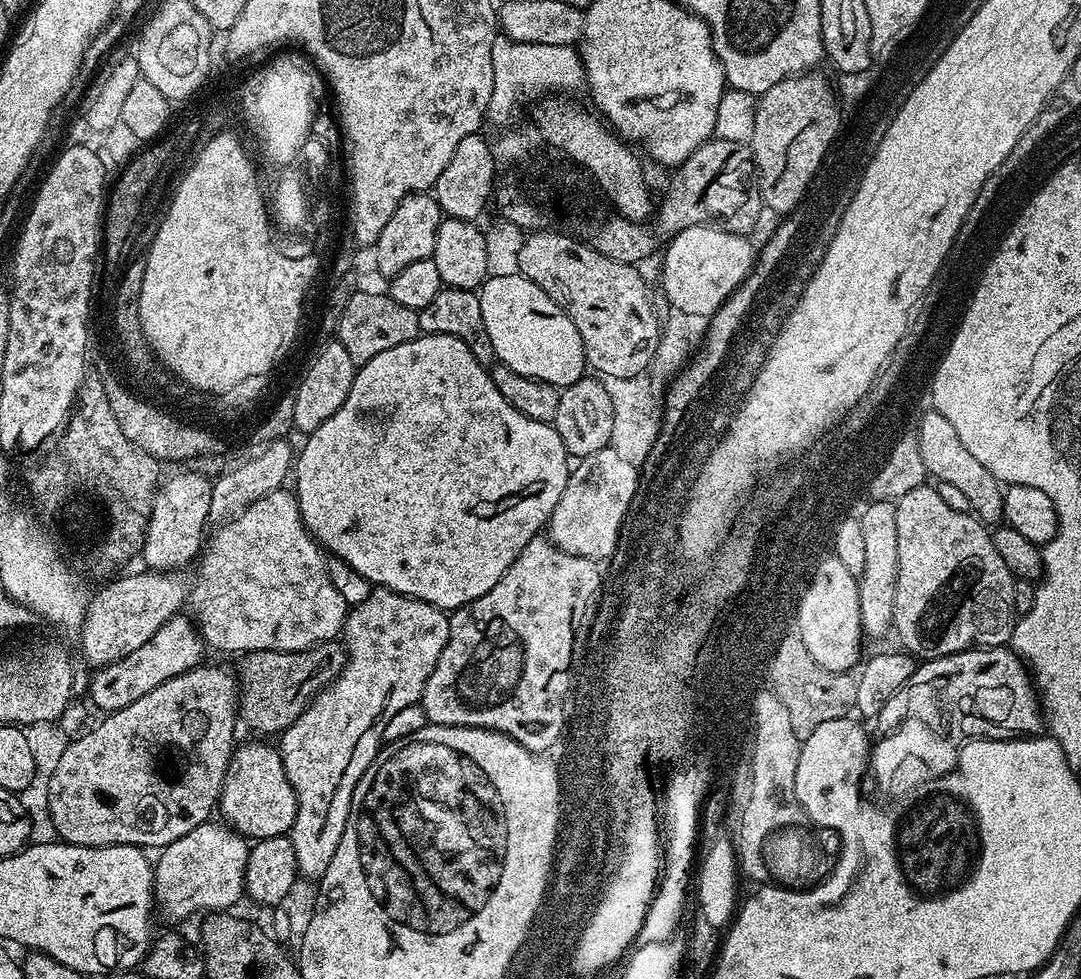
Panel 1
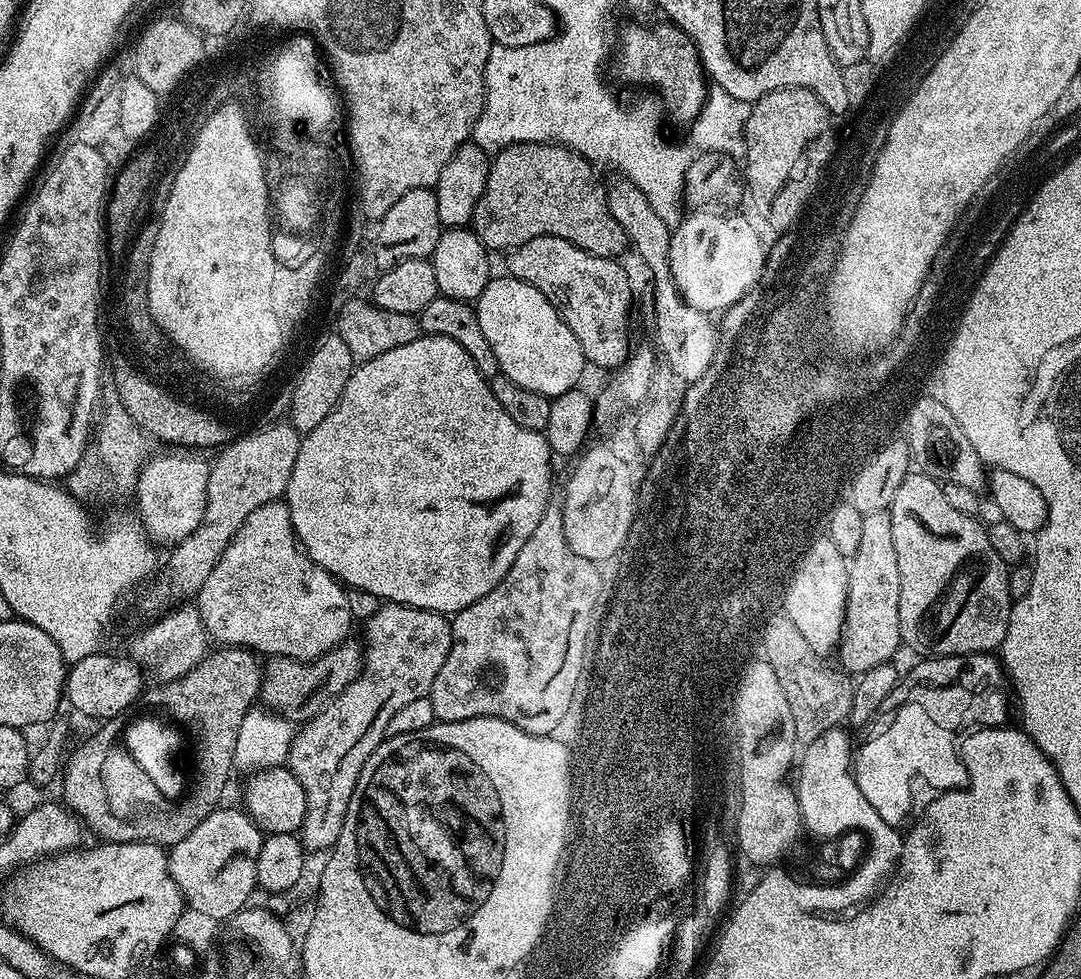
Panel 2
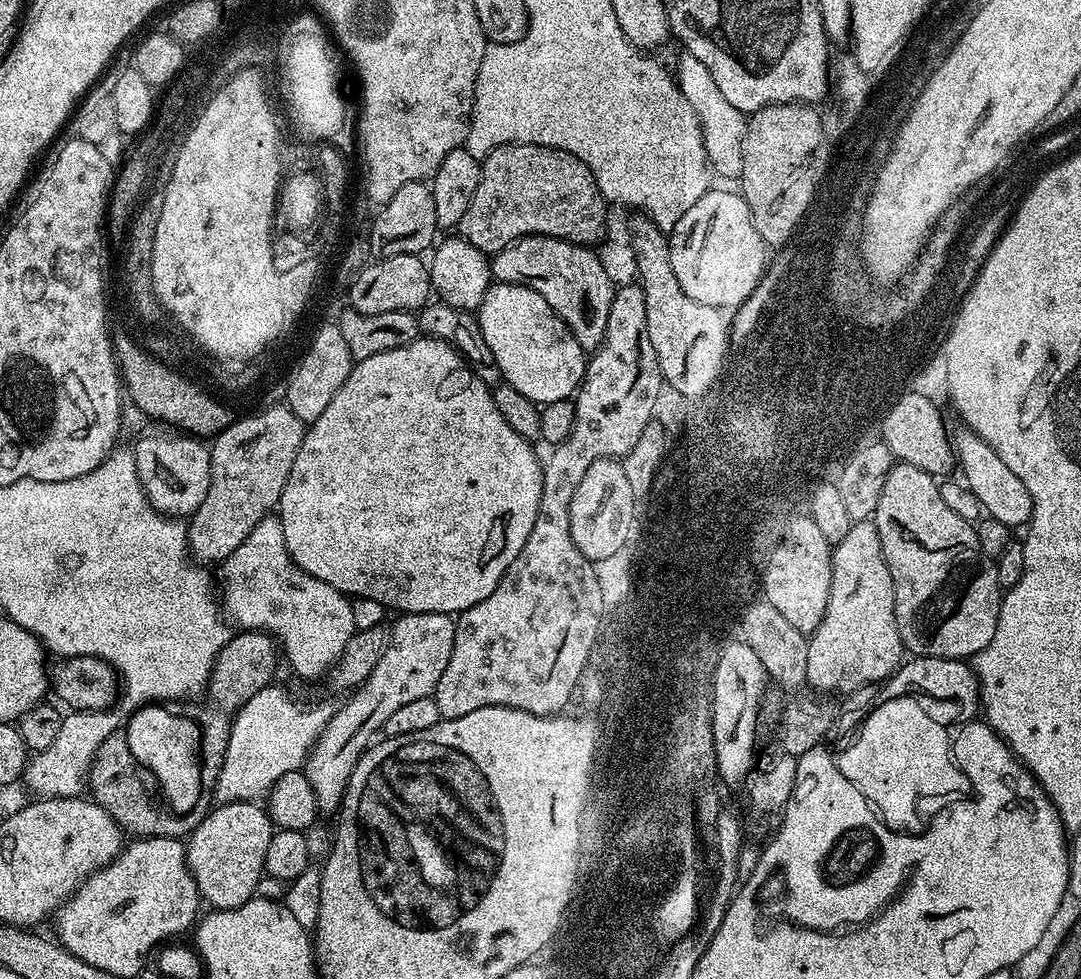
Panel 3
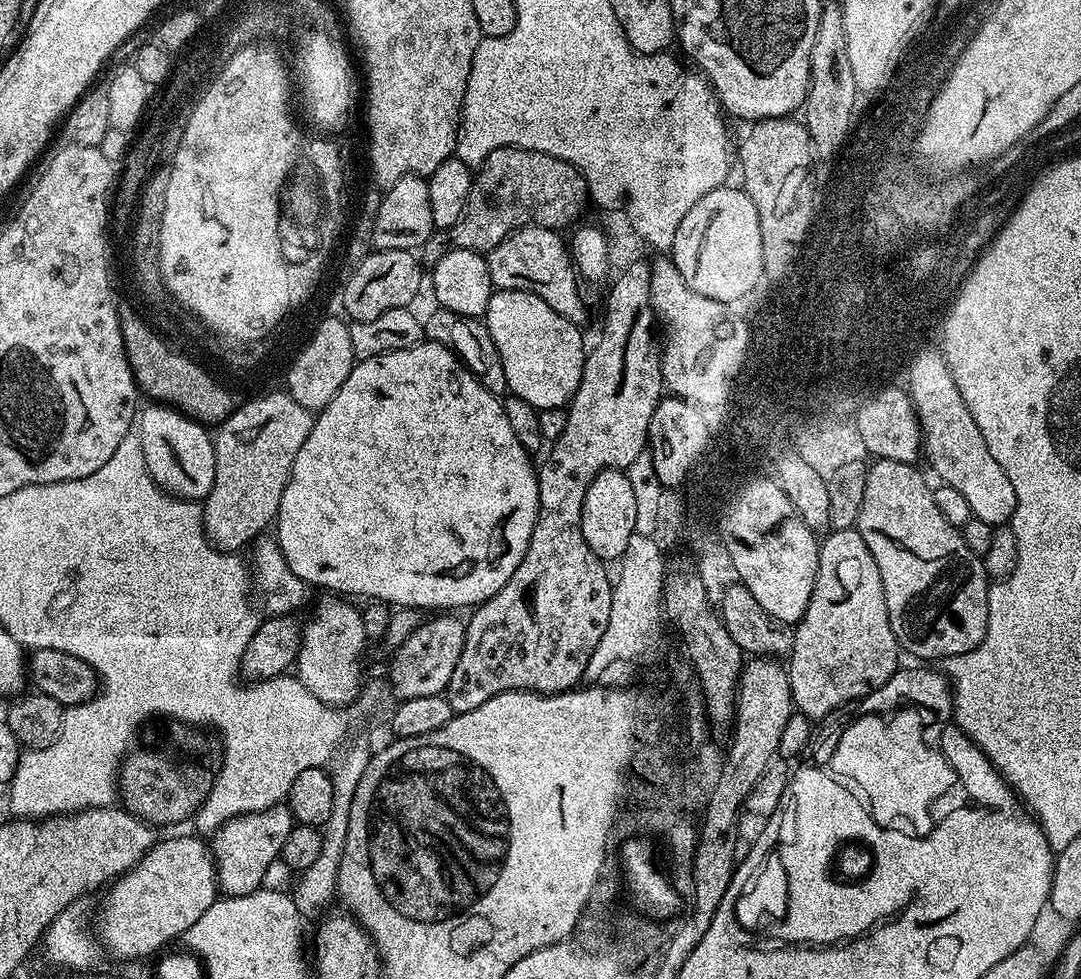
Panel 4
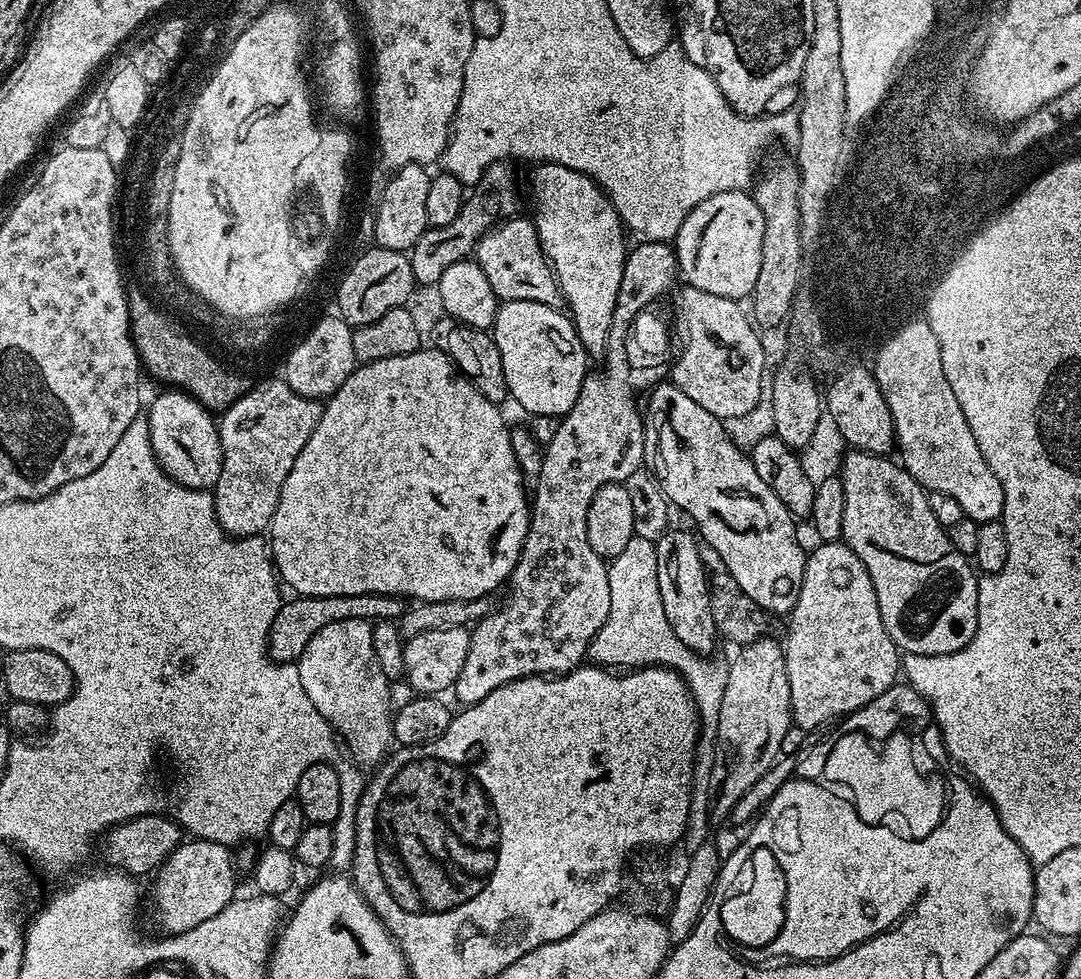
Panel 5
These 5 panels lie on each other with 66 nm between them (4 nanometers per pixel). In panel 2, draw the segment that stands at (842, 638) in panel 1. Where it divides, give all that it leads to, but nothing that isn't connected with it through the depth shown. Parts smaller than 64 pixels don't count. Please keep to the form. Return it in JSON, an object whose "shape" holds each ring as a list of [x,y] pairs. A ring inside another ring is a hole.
{"shape":[[[827,535],[820,537],[805,550],[796,564],[796,573],[788,580],[784,588],[783,615],[798,626],[802,638],[818,654],[825,654],[837,647],[840,636],[844,633],[844,614],[848,597],[848,560],[834,546]]]}

